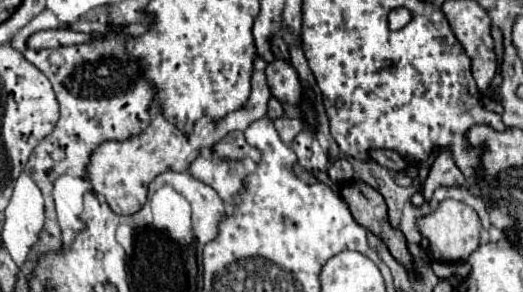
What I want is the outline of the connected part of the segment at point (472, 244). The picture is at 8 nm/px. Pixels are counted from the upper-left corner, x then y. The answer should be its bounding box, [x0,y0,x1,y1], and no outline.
[416,199,482,263]

